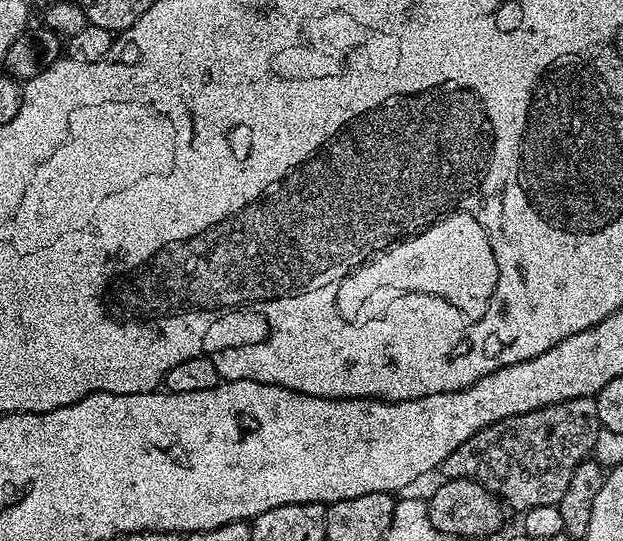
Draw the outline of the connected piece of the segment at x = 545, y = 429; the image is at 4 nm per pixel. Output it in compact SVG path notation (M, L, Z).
M593 397L567 399L542 409L496 421L494 425L480 429L478 433L471 435L471 439L467 439L467 443L463 443L463 447L455 447L455 451L447 455L439 473L445 479L469 477L478 481L496 497L500 497L510 510L524 511L531 507L557 505L559 499L563 499L563 491L567 491L567 483L571 483L571 475L575 475L575 467L579 467L579 463L596 450L601 431L599 407Z

